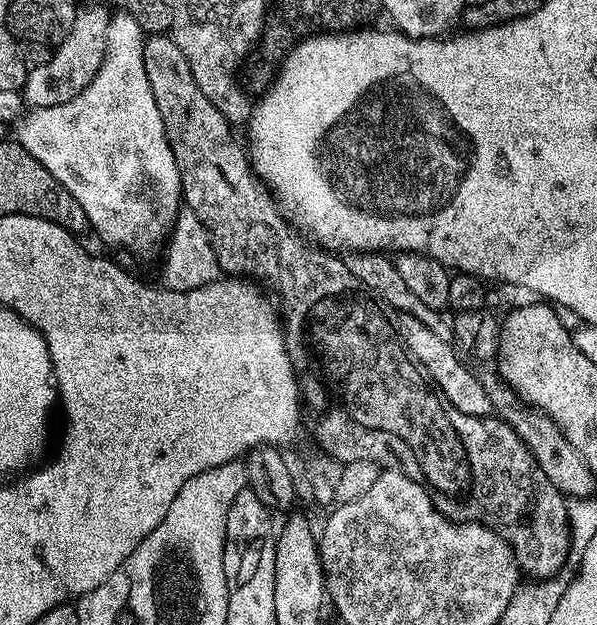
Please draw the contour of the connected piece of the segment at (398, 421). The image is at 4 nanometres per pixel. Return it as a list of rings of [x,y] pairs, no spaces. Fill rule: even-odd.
[[[153,33],[146,38],[143,65],[147,69],[147,81],[151,85],[155,105],[159,105],[167,141],[179,169],[184,206],[209,234],[218,272],[229,277],[256,277],[262,284],[270,283],[277,287],[281,294],[279,315],[283,320],[285,348],[294,368],[303,373],[307,369],[307,353],[309,349],[315,349],[321,356],[321,362],[325,363],[327,373],[331,369],[339,385],[341,381],[349,383],[347,391],[330,393],[331,402],[347,405],[351,419],[387,429],[393,445],[401,443],[401,447],[413,455],[415,469],[419,469],[419,461],[421,467],[427,465],[421,484],[432,495],[433,504],[445,518],[452,519],[454,523],[479,523],[495,532],[505,540],[518,568],[524,574],[526,571],[530,580],[544,581],[560,576],[561,566],[568,561],[571,552],[569,506],[566,496],[551,485],[547,473],[543,473],[525,440],[520,439],[512,425],[500,417],[480,419],[459,413],[459,409],[447,401],[416,359],[404,360],[403,353],[392,341],[385,309],[373,295],[360,296],[359,291],[345,291],[345,295],[337,295],[337,299],[321,299],[321,303],[313,303],[313,299],[305,295],[309,287],[305,287],[305,283],[293,283],[293,279],[289,279],[289,271],[281,271],[281,267],[261,267],[262,260],[273,255],[269,247],[257,247],[257,243],[269,243],[269,235],[265,235],[265,211],[261,211],[261,203],[265,203],[261,193],[265,187],[251,174],[247,155],[237,155],[237,151],[229,147],[231,135],[225,135],[225,126],[230,122],[221,123],[223,113],[203,95],[182,50],[168,34]]]

